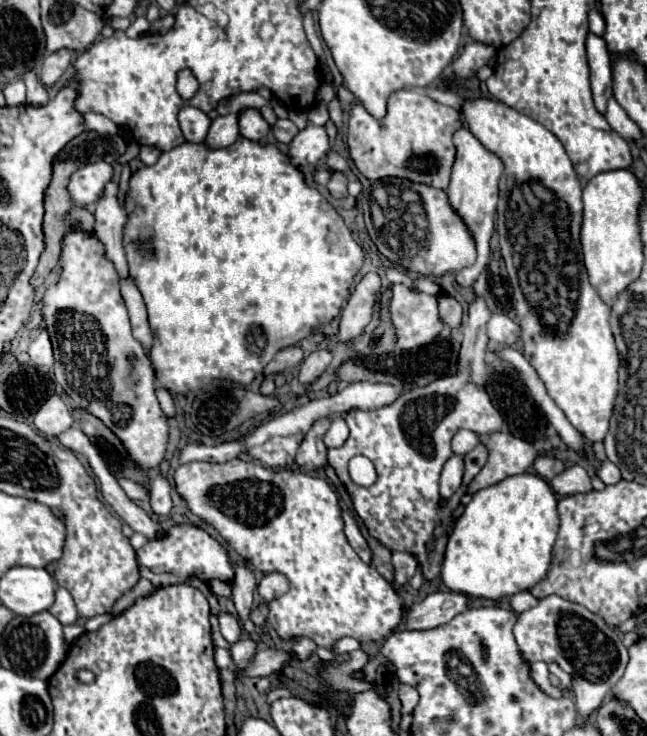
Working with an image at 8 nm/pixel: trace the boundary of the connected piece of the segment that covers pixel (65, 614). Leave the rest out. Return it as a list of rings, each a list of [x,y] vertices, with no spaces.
[[[60,587],[60,589],[56,591],[56,601],[54,601],[54,605],[50,607],[50,613],[56,615],[56,619],[60,619],[62,625],[72,625],[72,623],[76,623],[76,619],[78,619],[78,615],[76,615],[76,605],[74,605],[72,595],[70,595],[64,587]]]

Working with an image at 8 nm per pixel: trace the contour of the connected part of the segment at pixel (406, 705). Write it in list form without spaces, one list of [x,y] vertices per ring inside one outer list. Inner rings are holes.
[[[400,685],[402,715],[406,715],[406,713],[412,713],[412,711],[414,711],[414,707],[418,705],[418,699],[420,699],[420,695],[418,695],[418,691],[416,691],[414,687],[410,687],[410,685]]]

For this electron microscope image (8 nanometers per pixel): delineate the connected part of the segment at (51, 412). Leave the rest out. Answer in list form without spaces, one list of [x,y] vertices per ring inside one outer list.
[[[52,395],[44,401],[34,417],[34,425],[44,437],[56,437],[74,425],[72,413],[60,395]]]

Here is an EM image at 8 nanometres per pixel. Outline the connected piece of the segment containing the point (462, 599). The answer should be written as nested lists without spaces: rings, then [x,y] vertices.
[[[454,591],[446,593],[432,593],[424,601],[410,607],[406,613],[406,627],[408,629],[432,629],[452,621],[456,615],[464,613],[470,605],[470,597]]]

